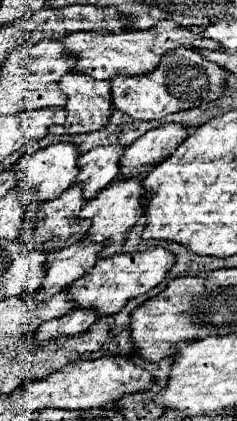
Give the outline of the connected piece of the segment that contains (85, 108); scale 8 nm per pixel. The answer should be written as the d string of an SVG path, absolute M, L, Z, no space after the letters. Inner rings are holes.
M64 74L62 80L58 82L60 90L66 94L66 106L64 110L68 112L64 124L56 124L50 128L52 134L80 134L80 132L92 132L100 130L112 114L112 100L110 100L110 80L96 80L86 74Z

